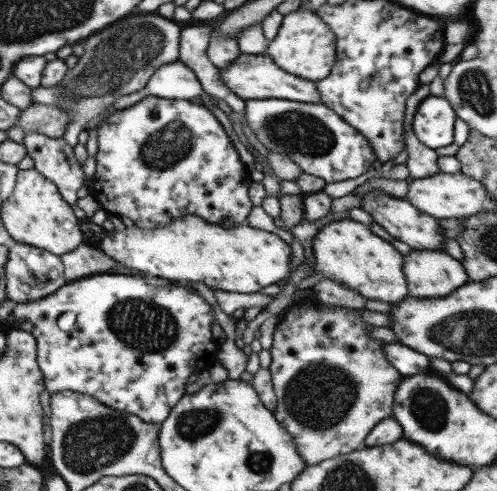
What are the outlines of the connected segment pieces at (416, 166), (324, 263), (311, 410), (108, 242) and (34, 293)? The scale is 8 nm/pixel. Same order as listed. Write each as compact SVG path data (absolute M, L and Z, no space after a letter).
M412 126L406 128L404 136L405 147L408 150L408 160L405 165L410 171L410 177L417 180L440 175L440 167L437 164L439 156L435 150L427 148L418 140Z
M354 220L333 221L328 225L320 225L313 240L313 255L315 257L314 273L297 285L297 291L313 289L320 277L334 282L340 280L349 289L354 289L366 299L396 303L408 296L406 276L402 270L404 256L392 248L386 240L370 232L368 225Z
M306 297L306 299L300 299L300 301L295 300L290 305L290 309L284 313L284 317L275 326L272 347L269 349L272 356L269 370L270 374L272 374L272 384L277 398L277 406L273 413L282 428L292 436L296 448L300 452L300 458L308 466L360 449L363 446L364 439L372 431L372 428L376 427L376 424L379 424L382 420L393 416L394 394L403 378L400 372L386 359L386 353L384 353L383 349L384 342L370 335L372 325L362 319L362 310L336 306L326 309L324 305L317 297L312 297L312 299Z
M188 214L180 220L172 220L164 228L126 228L124 230L114 229L107 232L100 240L100 250L114 260L116 264L150 274L150 276L162 276L170 280L198 280L204 282L210 289L218 288L226 292L238 292L242 294L258 293L264 287L274 285L282 279L290 276L290 260L292 248L278 235L266 232L247 224L239 224L233 228L222 227L222 224L210 224L200 216Z
M14 242L8 248L8 262L6 262L6 291L7 298L14 302L30 302L38 298L53 294L68 282L64 279L62 259L43 249Z

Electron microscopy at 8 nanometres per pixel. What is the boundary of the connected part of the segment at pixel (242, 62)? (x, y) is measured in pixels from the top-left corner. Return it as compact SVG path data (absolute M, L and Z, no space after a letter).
M241 53L228 68L219 70L220 79L226 83L230 91L246 100L296 100L301 103L320 104L320 91L316 88L316 81L306 80L304 77L292 76L280 70L268 56L252 56Z

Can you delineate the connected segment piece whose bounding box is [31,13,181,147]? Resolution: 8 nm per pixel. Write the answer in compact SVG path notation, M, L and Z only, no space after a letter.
M133 13L118 19L100 34L84 40L84 54L79 57L76 66L68 69L60 84L52 88L40 85L32 89L32 100L44 105L58 105L70 113L72 120L62 137L69 146L75 147L79 143L79 134L88 121L110 108L120 97L135 94L144 88L160 66L179 60L180 34L181 28L176 26L175 20L157 13Z

